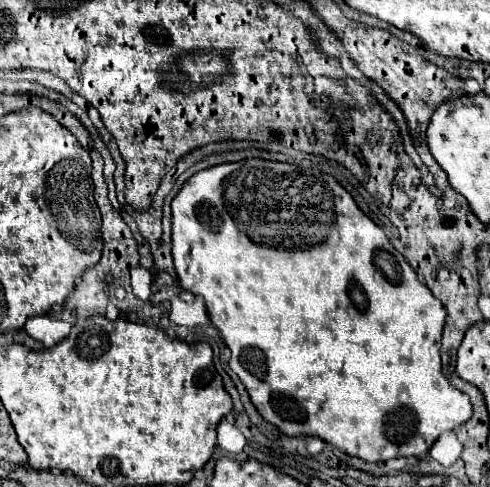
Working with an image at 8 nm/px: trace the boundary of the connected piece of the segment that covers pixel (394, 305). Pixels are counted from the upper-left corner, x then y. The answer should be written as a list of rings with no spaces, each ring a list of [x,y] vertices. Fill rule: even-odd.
[[[244,159],[204,169],[192,175],[172,201],[172,255],[180,287],[204,297],[210,321],[220,329],[230,347],[230,369],[246,385],[258,413],[284,435],[316,435],[352,457],[380,463],[396,457],[424,457],[444,431],[456,429],[470,419],[470,397],[452,387],[442,373],[440,337],[446,319],[444,305],[418,279],[404,255],[392,247],[386,233],[358,209],[352,195],[332,175],[266,159]]]

